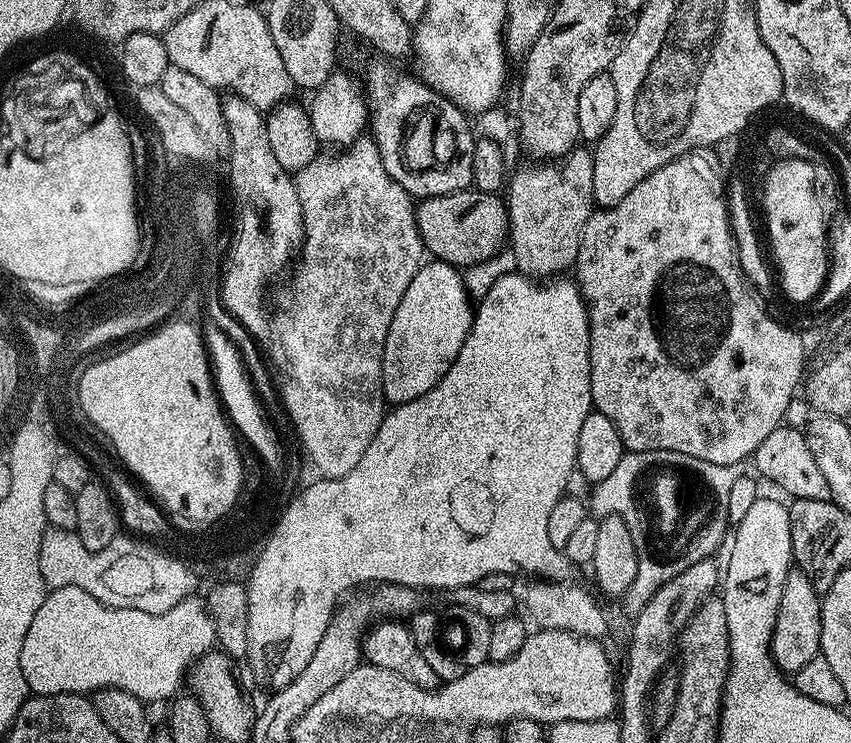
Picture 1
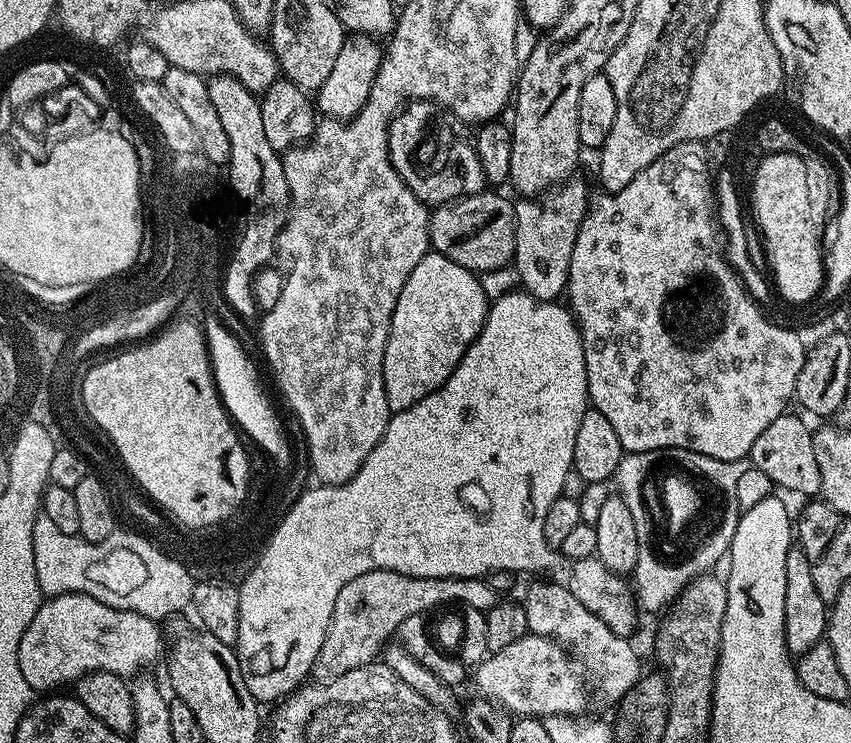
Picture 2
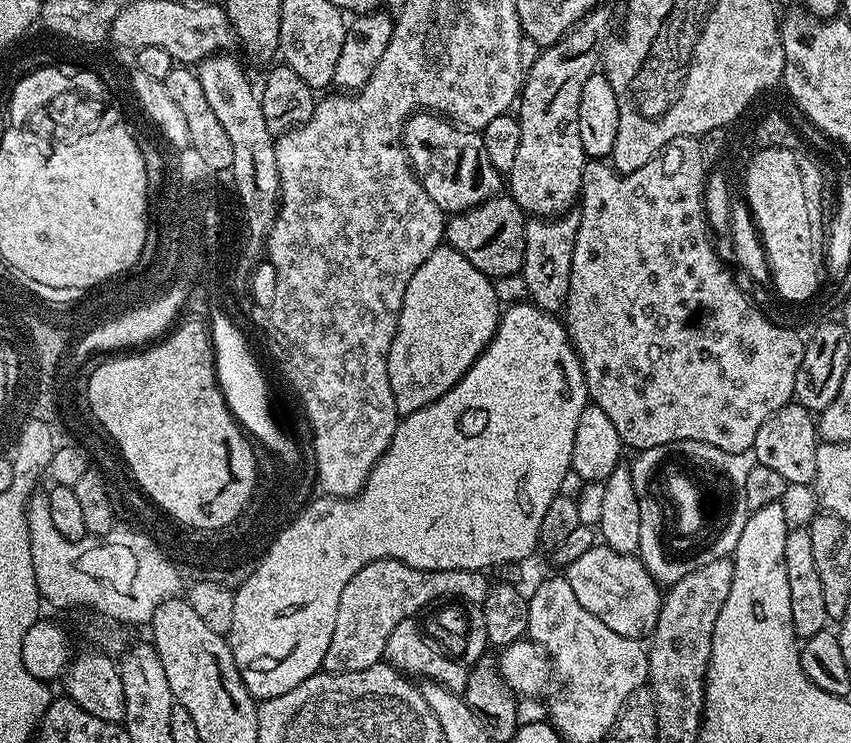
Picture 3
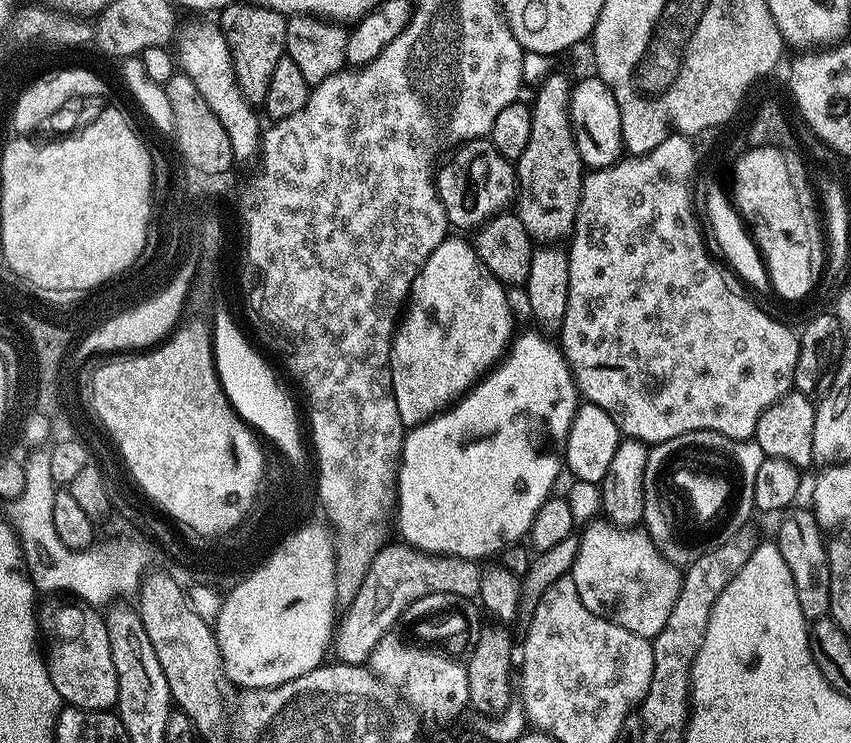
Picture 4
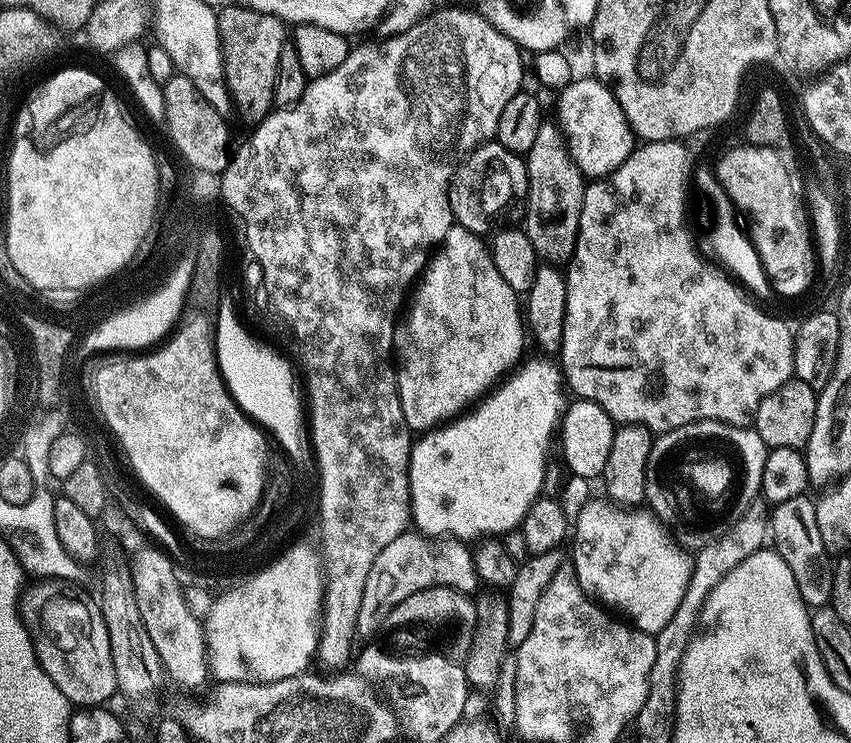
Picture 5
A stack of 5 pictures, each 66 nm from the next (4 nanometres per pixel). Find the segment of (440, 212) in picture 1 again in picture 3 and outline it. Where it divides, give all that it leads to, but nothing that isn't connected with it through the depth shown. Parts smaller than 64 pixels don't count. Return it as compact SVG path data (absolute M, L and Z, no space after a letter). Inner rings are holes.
M497 194L465 212L449 215L444 226L444 240L447 247L458 250L462 258L474 262L474 266L478 266L478 270L482 270L482 274L486 274L493 281L501 280L503 276L518 276L524 271L526 258L526 213L511 196Z

